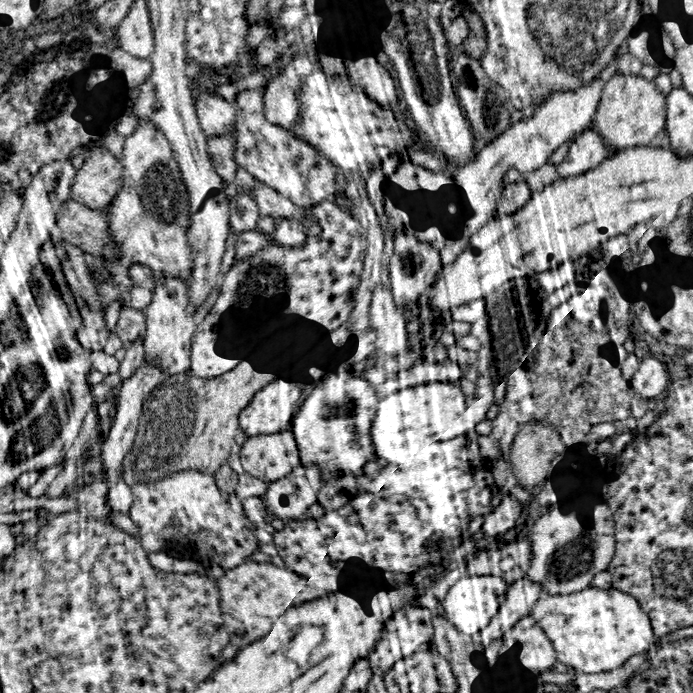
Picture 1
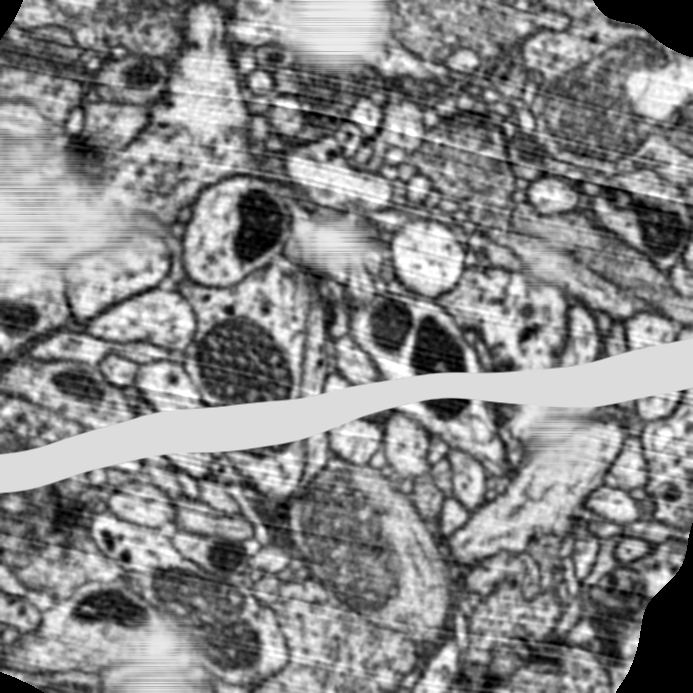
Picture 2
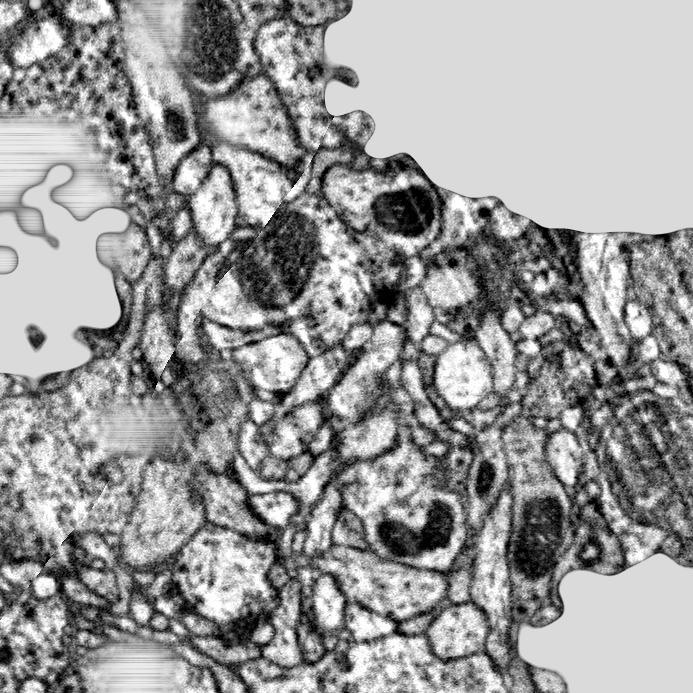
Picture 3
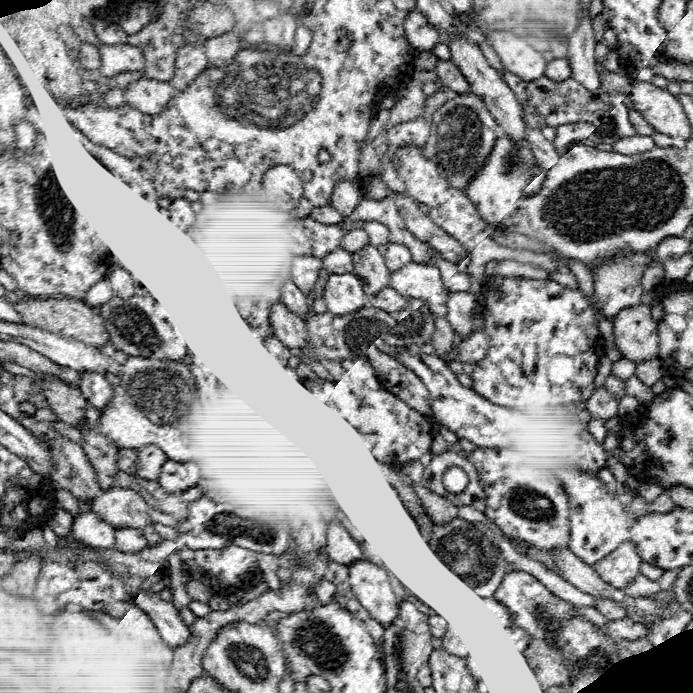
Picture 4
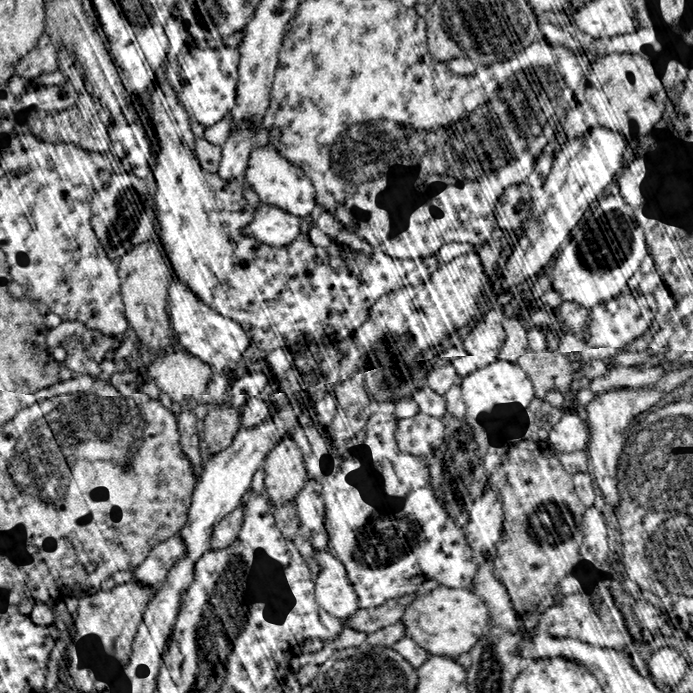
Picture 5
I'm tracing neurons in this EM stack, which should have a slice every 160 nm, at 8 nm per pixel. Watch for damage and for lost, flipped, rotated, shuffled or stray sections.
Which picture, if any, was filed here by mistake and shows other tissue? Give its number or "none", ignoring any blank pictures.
4

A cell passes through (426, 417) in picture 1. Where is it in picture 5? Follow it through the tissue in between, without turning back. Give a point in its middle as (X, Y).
(502, 390)

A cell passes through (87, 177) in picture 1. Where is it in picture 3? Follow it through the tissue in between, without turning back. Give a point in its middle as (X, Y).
(128, 242)

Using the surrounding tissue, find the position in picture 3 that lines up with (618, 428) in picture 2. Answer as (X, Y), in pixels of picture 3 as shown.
(413, 603)

